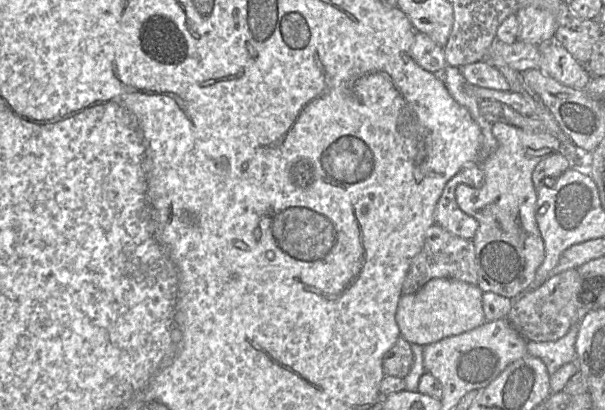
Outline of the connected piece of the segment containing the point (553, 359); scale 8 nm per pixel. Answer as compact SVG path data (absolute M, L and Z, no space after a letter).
M573 324L567 334L557 341L527 341L527 352L539 358L551 376L564 364L576 362L575 343L578 331L579 324Z

